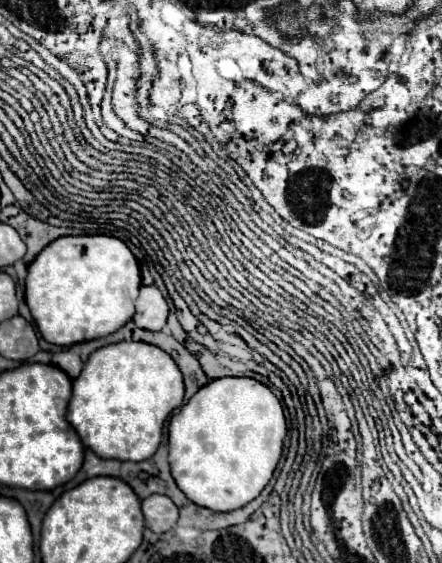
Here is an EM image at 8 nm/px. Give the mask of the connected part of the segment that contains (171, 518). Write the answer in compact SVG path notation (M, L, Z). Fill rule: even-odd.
M150 495L142 501L142 513L146 527L154 533L170 531L178 521L178 507L166 495Z

